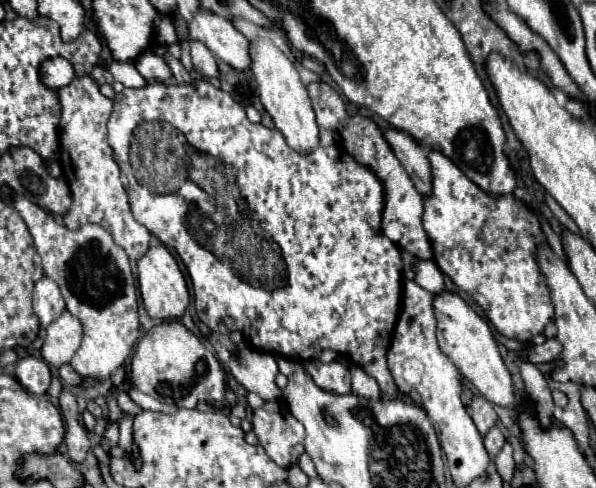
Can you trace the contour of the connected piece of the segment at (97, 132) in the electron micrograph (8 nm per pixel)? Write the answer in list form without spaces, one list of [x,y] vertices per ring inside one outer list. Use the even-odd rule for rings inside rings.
[[[88,76],[74,78],[68,86],[58,90],[58,96],[62,104],[62,118],[58,126],[62,154],[64,150],[70,152],[74,170],[74,178],[70,182],[72,204],[70,210],[64,214],[64,224],[70,230],[76,230],[88,222],[100,224],[112,234],[114,242],[126,250],[130,262],[136,262],[148,250],[152,234],[132,218],[128,196],[120,182],[120,168],[114,160],[112,148],[106,142],[106,124],[112,114],[114,102],[102,96],[98,86]]]

